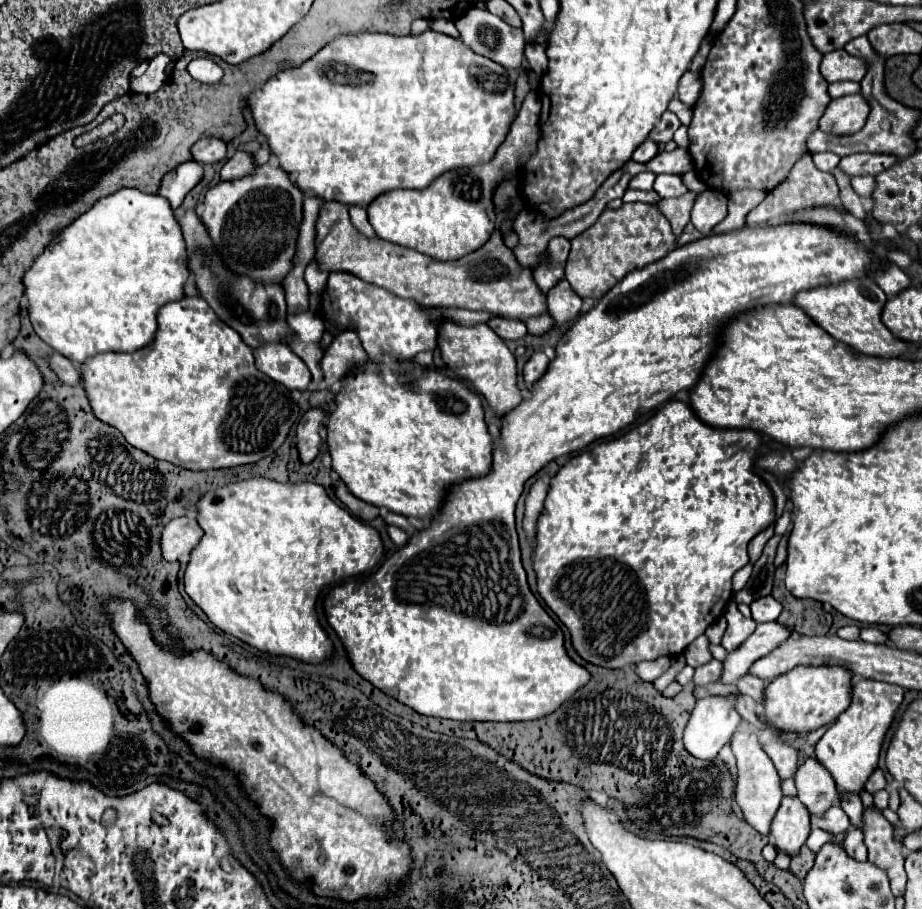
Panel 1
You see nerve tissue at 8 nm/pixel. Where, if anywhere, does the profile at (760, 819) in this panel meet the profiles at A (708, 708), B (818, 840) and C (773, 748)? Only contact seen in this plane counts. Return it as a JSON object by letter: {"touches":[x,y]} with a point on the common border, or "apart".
{"A":{"touches":[734,730]},"B":"apart","C":{"touches":[771,761]}}

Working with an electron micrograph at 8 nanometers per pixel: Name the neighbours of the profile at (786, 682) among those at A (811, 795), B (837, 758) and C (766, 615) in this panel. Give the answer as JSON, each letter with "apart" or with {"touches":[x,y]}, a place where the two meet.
{"A":"apart","B":{"touches":[847,706]},"C":"apart"}

